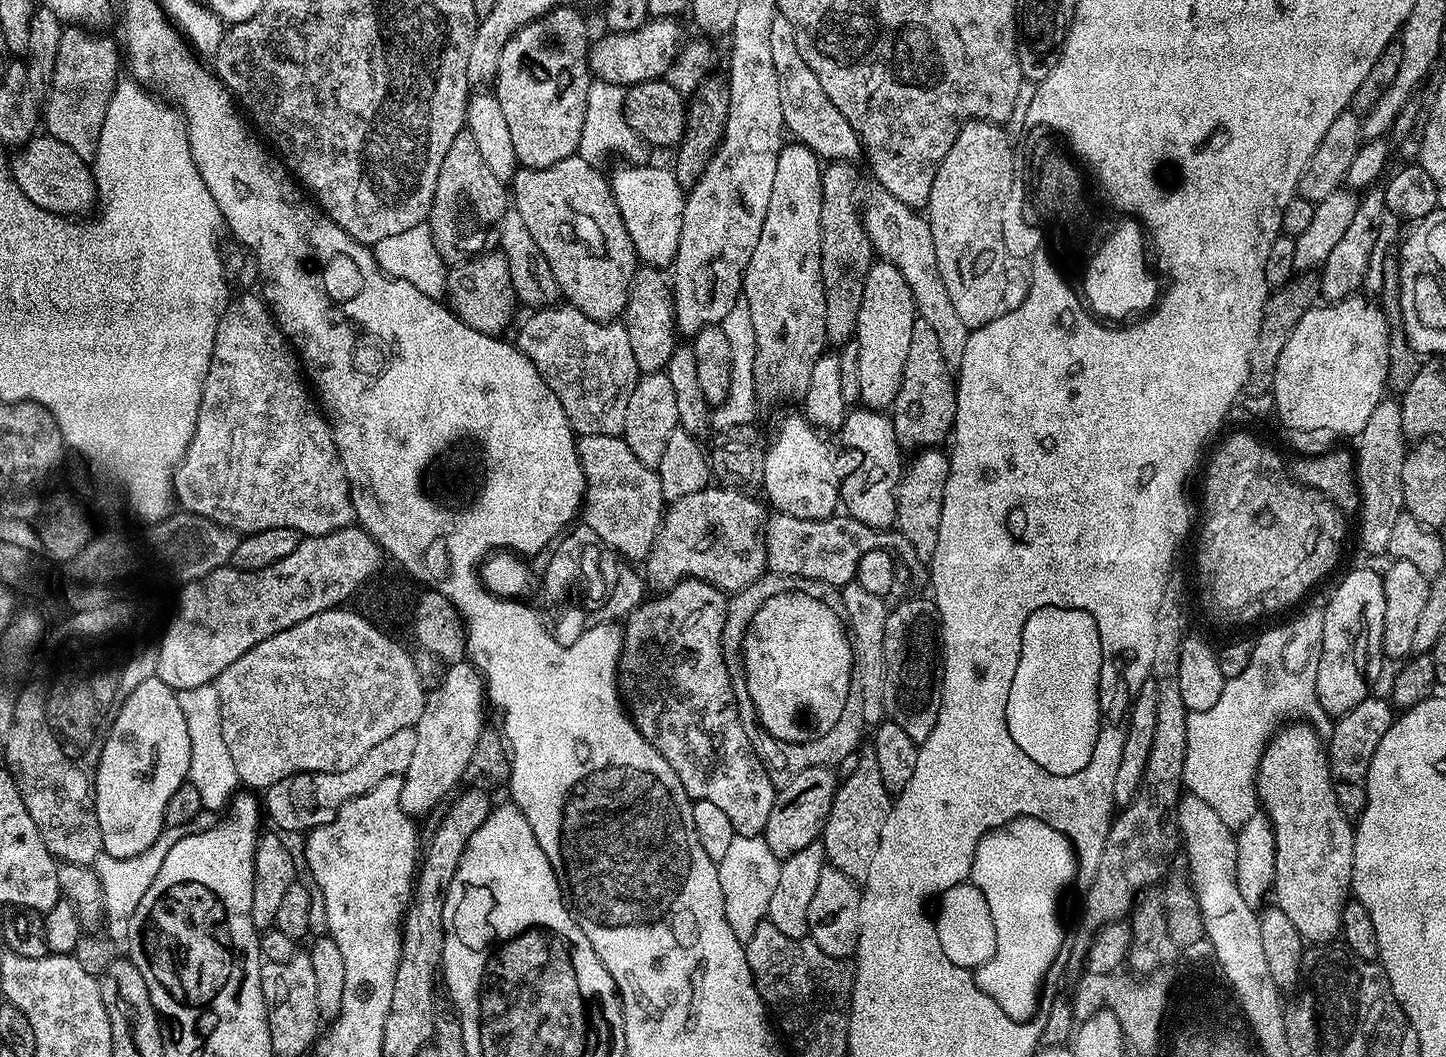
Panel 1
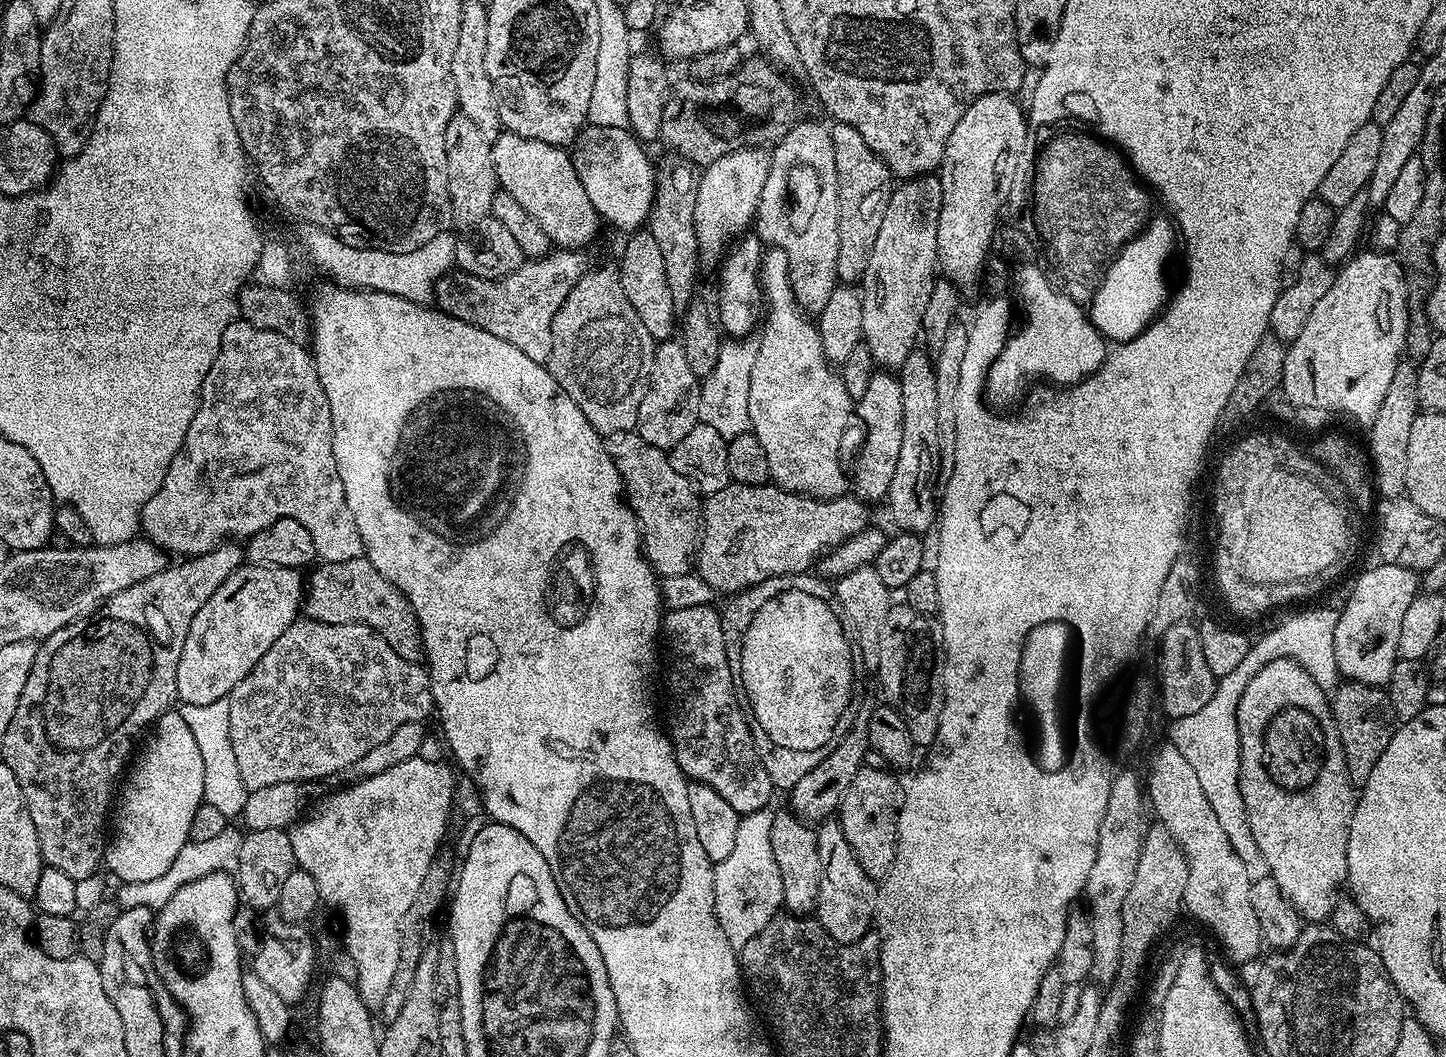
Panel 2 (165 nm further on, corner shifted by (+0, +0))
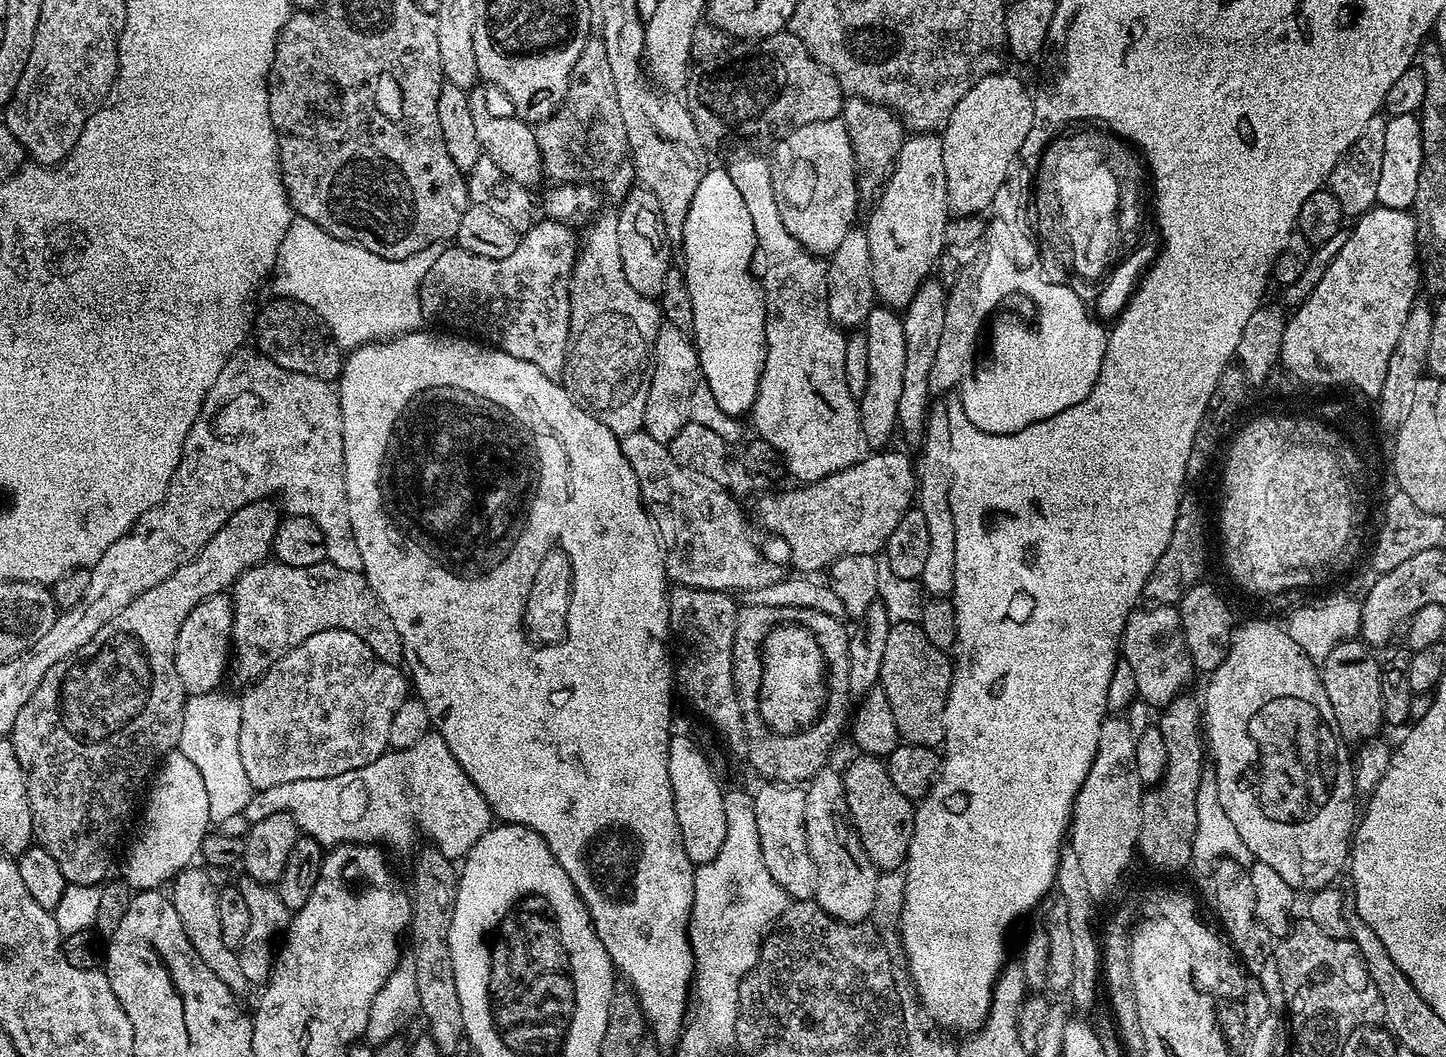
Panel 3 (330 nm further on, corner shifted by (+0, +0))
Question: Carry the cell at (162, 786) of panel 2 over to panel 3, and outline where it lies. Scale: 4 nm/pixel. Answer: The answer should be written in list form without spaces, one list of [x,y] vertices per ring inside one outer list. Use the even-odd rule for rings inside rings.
[[[178,750],[169,752],[154,773],[142,804],[142,812],[143,808],[144,821],[141,822],[140,833],[124,860],[122,879],[133,890],[156,890],[175,880],[179,872],[195,861],[192,859],[200,856],[200,847],[210,831],[210,798],[206,798],[206,786],[202,783],[202,773],[198,771],[198,766],[194,766],[194,762],[190,762],[190,758],[186,758],[186,754]]]

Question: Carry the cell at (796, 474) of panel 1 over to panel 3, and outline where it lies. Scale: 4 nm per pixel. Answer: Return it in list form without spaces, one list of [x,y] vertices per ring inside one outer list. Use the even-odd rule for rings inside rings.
[[[767,159],[764,160],[736,160],[732,165],[727,165],[728,176],[738,186],[738,194],[742,194],[742,202],[746,202],[746,210],[750,210],[750,222],[754,222],[754,238],[756,249],[752,255],[752,274],[756,277],[761,293],[764,297],[764,309],[766,310],[766,346],[764,348],[764,369],[758,382],[758,394],[750,413],[752,424],[756,427],[755,435],[759,439],[770,442],[774,450],[780,455],[783,467],[792,476],[797,476],[797,481],[811,482],[824,480],[830,474],[846,470],[850,465],[861,459],[862,437],[860,434],[860,409],[858,402],[850,394],[846,386],[846,336],[841,329],[832,323],[828,313],[828,270],[825,261],[815,258],[811,253],[792,237],[782,226],[782,218],[778,218],[778,202],[774,202],[774,186],[772,185],[772,166]]]

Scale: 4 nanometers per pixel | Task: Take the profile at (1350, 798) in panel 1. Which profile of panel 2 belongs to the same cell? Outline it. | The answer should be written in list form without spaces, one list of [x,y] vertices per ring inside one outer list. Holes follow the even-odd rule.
[[[1344,682],[1331,693],[1330,703],[1334,722],[1338,726],[1348,775],[1362,782],[1370,774],[1374,762],[1382,758],[1382,750],[1390,746],[1392,733],[1398,727],[1392,715],[1392,703],[1388,700],[1388,693],[1375,684]]]

